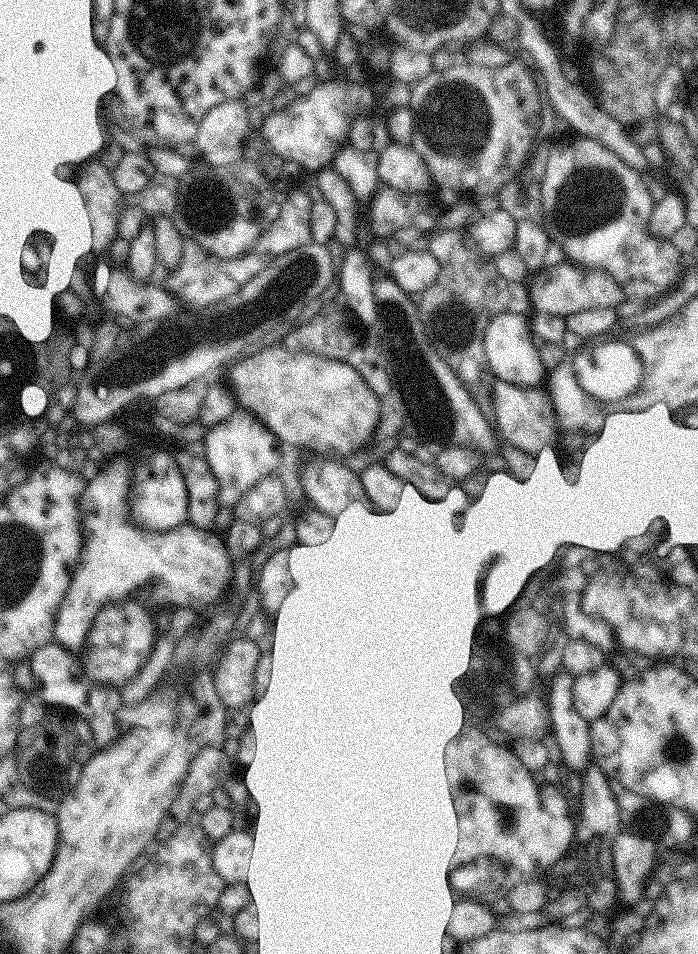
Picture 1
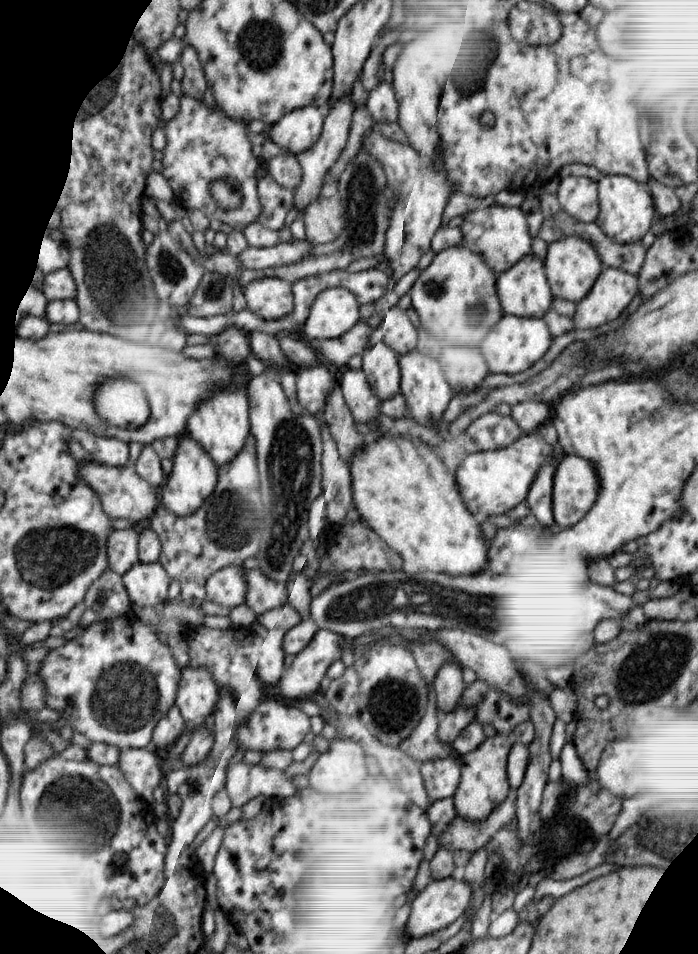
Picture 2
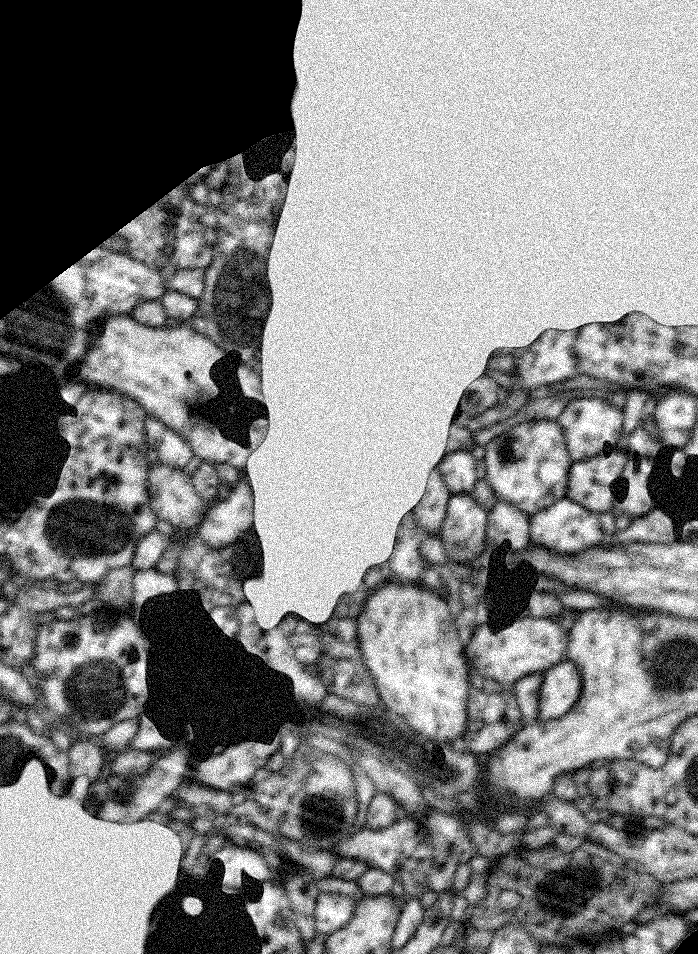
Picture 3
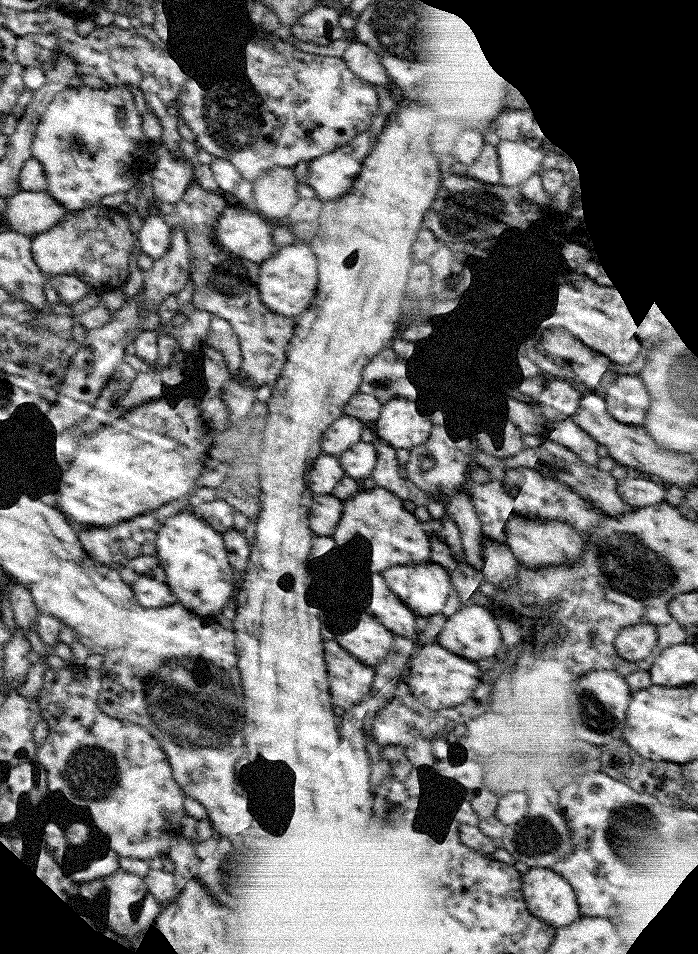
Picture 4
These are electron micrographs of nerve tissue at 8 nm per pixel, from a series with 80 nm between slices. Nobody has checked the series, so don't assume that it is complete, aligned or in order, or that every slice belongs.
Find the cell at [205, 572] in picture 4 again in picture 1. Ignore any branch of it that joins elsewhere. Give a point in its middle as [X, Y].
[241, 450]

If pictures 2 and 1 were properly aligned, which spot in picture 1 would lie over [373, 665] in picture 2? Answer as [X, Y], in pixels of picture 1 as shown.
[243, 237]

